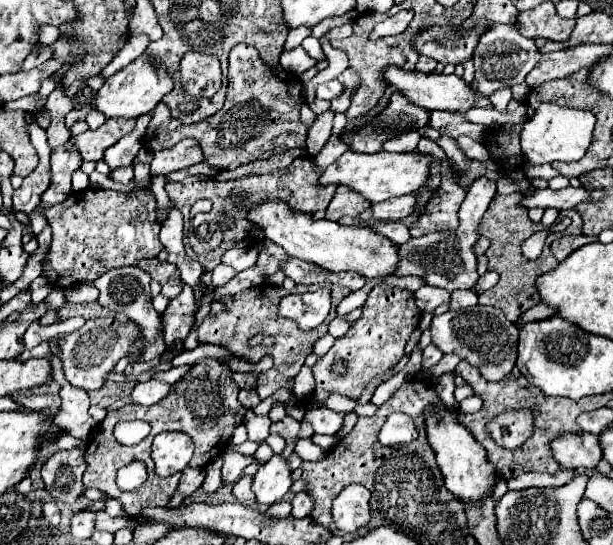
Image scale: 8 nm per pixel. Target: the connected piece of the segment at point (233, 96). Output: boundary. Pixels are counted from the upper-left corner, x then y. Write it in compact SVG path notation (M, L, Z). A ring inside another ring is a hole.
M237 44L229 54L229 84L225 106L195 124L183 124L173 118L170 108L160 102L149 114L149 126L145 132L145 146L151 152L165 150L175 146L185 138L195 138L203 150L203 162L213 170L235 170L243 164L243 160L261 160L279 152L279 146L285 144L305 144L307 126L301 122L299 108L295 100L301 96L299 78L281 66L269 68L261 62L259 52L253 46ZM173 126L179 128L173 128ZM261 146L271 146L261 152Z

